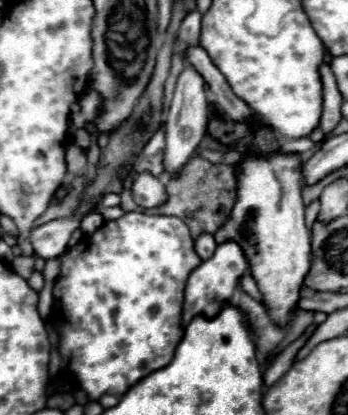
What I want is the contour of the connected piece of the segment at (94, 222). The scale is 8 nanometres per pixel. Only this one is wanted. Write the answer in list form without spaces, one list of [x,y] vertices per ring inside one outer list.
[[[89,213],[83,221],[81,221],[81,231],[85,235],[91,235],[93,231],[97,231],[103,225],[103,217],[99,213]]]

